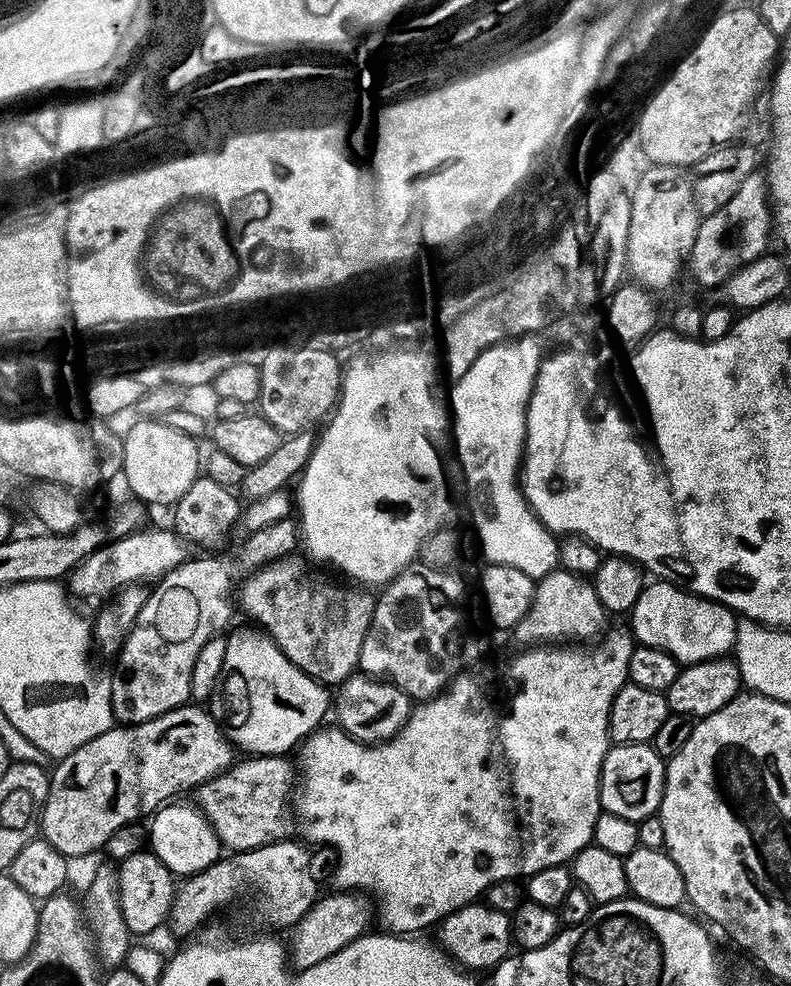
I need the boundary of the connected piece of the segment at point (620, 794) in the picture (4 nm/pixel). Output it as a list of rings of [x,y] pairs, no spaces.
[[[612,744],[602,762],[600,775],[600,806],[603,811],[618,814],[618,818],[630,818],[637,822],[657,815],[664,793],[665,757],[659,756],[651,744]]]

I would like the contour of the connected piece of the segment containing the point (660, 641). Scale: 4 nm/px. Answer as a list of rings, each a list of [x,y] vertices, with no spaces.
[[[653,579],[651,582],[645,583],[642,594],[638,594],[638,602],[634,602],[630,619],[632,619],[630,632],[637,645],[654,650],[666,650],[666,654],[670,654],[681,666],[707,660],[719,660],[727,657],[736,647],[737,613],[725,604],[696,596],[687,588],[679,588],[665,580]]]

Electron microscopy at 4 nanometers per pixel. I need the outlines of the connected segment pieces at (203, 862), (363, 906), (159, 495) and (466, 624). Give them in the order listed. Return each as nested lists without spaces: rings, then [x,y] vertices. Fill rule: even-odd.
[[[168,802],[156,809],[148,825],[148,844],[150,850],[172,871],[173,877],[187,878],[197,876],[206,870],[222,855],[220,839],[205,818],[204,813],[191,803]]]
[[[351,890],[333,891],[333,896],[321,895],[297,924],[292,925],[290,935],[292,941],[287,941],[286,948],[290,953],[290,964],[293,969],[303,970],[310,966],[318,966],[330,954],[338,954],[342,946],[350,946],[359,936],[369,931],[368,923],[373,923],[374,908],[369,897],[357,894]]]
[[[140,418],[137,424],[123,433],[124,466],[123,478],[128,479],[131,495],[145,505],[168,504],[175,506],[190,490],[190,486],[202,472],[202,452],[196,449],[197,441],[166,426],[156,418]]]
[[[413,562],[389,584],[383,585],[381,592],[384,593],[375,597],[376,609],[370,630],[366,630],[366,642],[362,642],[359,671],[377,678],[387,678],[416,702],[431,700],[445,691],[488,648],[490,621],[486,609],[475,595],[468,596],[474,592],[473,585],[471,588],[460,580],[463,579],[459,575],[447,570]]]

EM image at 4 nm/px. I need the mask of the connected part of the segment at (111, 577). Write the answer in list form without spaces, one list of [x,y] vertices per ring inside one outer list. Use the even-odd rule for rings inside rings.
[[[141,527],[129,536],[109,539],[94,554],[90,554],[77,568],[72,569],[66,588],[73,601],[81,600],[91,610],[108,603],[116,593],[129,586],[144,586],[165,576],[170,570],[189,559],[190,548],[175,531],[164,528]]]

